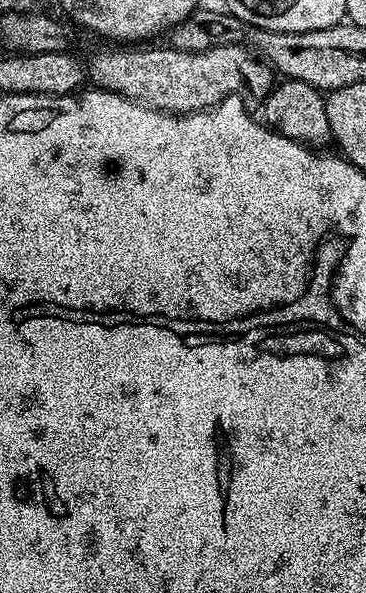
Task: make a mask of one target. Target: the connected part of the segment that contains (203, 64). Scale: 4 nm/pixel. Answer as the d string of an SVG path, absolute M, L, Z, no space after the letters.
M226 45L213 47L209 51L190 53L164 47L164 49L137 49L141 47L107 47L101 53L95 53L86 58L85 69L89 74L89 81L94 88L104 89L106 93L116 93L125 99L135 101L150 109L159 109L163 113L201 113L213 109L225 98L242 94L244 98L262 102L273 88L273 70L266 61L259 60L251 50L244 45Z

